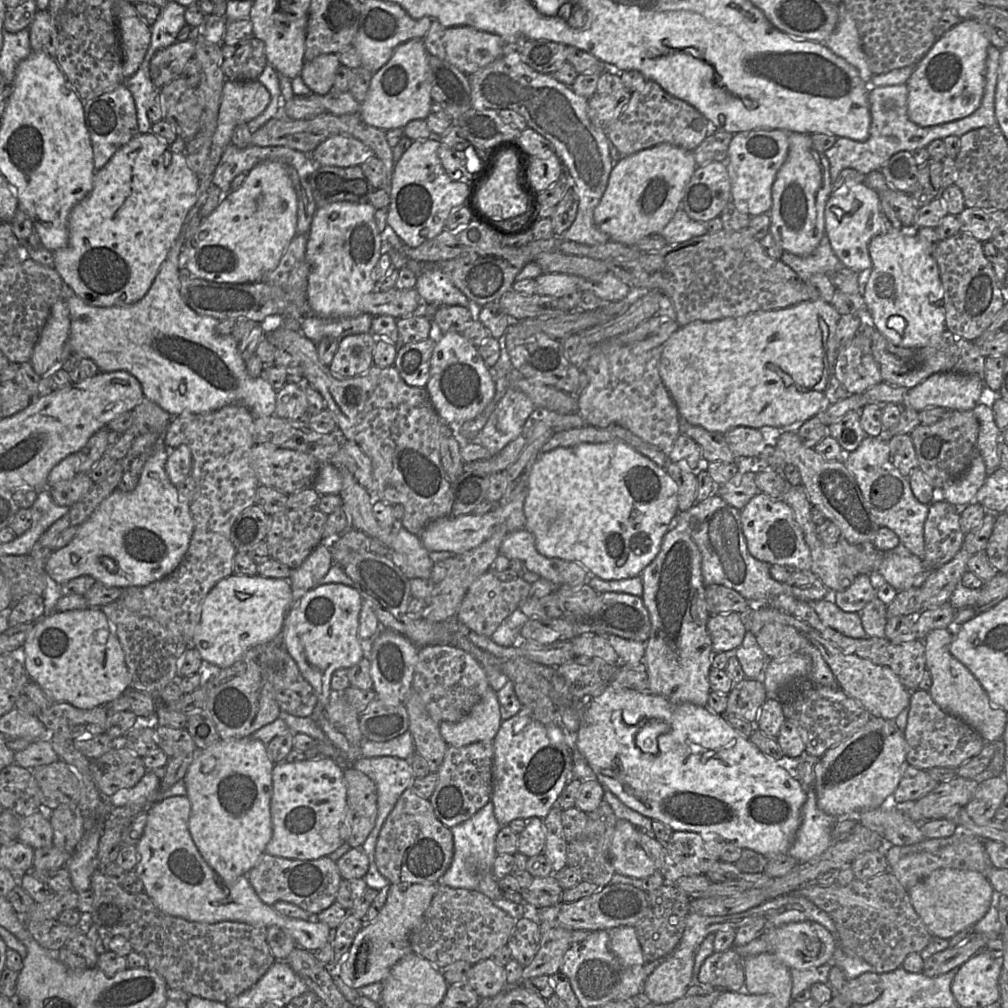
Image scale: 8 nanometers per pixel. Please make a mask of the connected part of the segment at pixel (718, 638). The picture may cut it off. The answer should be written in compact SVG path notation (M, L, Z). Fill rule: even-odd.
M735 612L710 615L707 630L715 653L735 651L746 633L742 615Z

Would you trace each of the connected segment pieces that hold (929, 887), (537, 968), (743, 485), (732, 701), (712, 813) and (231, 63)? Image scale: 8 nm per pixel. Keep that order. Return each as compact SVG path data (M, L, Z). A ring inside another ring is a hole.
M942 868L933 871L908 891L910 902L933 937L950 939L976 924L987 913L993 888L986 875L977 871Z
M539 923L540 945L532 962L523 968L521 983L524 980L546 975L551 977L560 971L565 953L572 946L572 931Z
M737 472L725 484L716 486L714 493L729 505L741 510L751 498L761 492L756 486L755 477L753 472Z
M744 679L733 685L728 693L725 712L732 713L754 724L761 706L767 698L763 683Z
M612 681L601 695L586 701L586 706L581 711L580 725L576 732L576 746L594 771L596 780L619 798L624 805L651 820L664 823L673 831L690 831L702 836L719 837L742 849L751 849L766 857L787 853L801 822L801 809L806 800L806 792L801 787L800 782L791 777L785 768L763 754L748 738L732 728L722 715L709 710L706 706L702 707L689 702L674 704L661 695L628 689L615 681ZM649 720L660 720L669 725L669 731L657 738L658 753L656 755L642 752L635 744L636 734Z
M255 37L222 45L222 58L222 71L231 81L255 81L268 64L264 43Z

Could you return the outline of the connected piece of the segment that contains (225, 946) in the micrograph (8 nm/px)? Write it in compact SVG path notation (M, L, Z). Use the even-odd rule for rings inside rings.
M103 868L97 869L92 874L90 890L94 895L92 923L113 936L120 935L126 938L134 951L145 956L146 967L161 976L168 988L180 989L191 996L226 1003L257 983L276 961L267 943L266 927L234 921L207 924L171 916L160 911L144 891L131 894L121 885L111 882L104 875Z

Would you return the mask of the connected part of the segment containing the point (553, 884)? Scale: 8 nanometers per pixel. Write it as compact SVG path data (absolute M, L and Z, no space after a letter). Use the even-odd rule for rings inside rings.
M554 875L535 877L532 883L520 893L530 910L539 910L562 902L563 888Z

